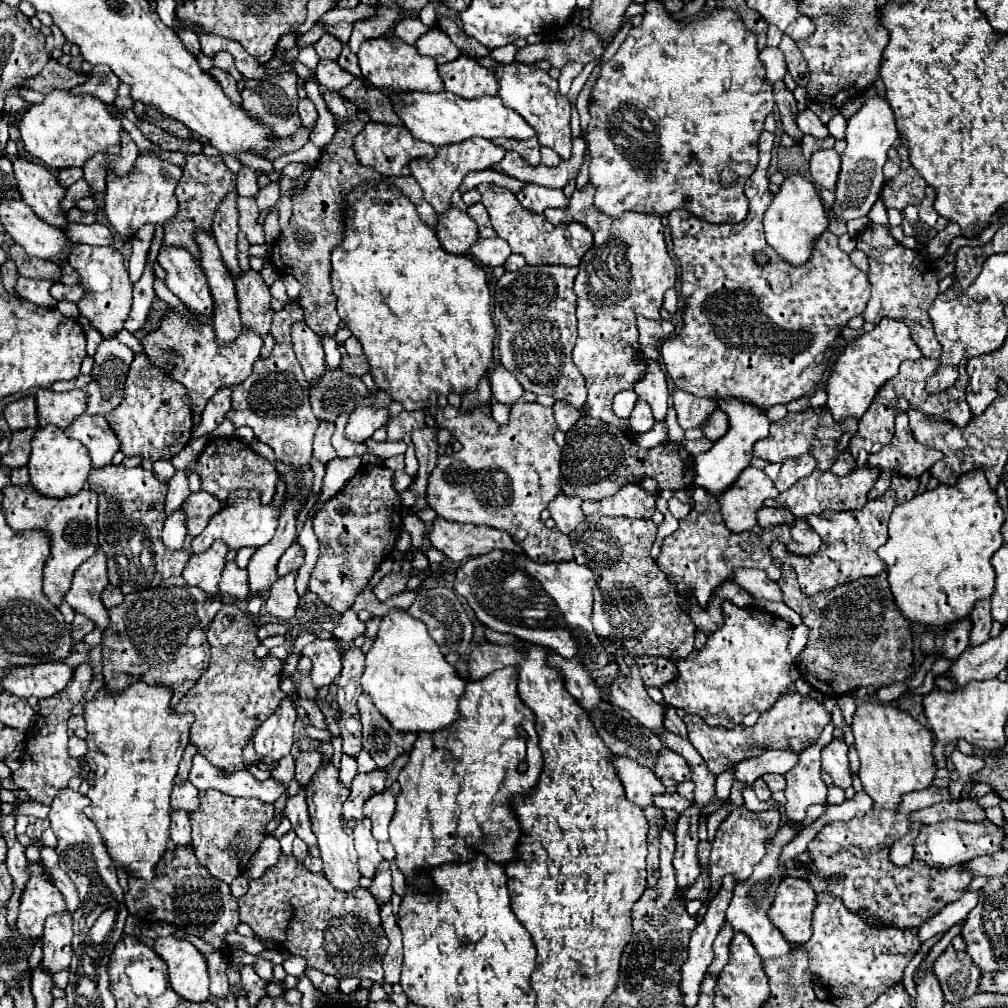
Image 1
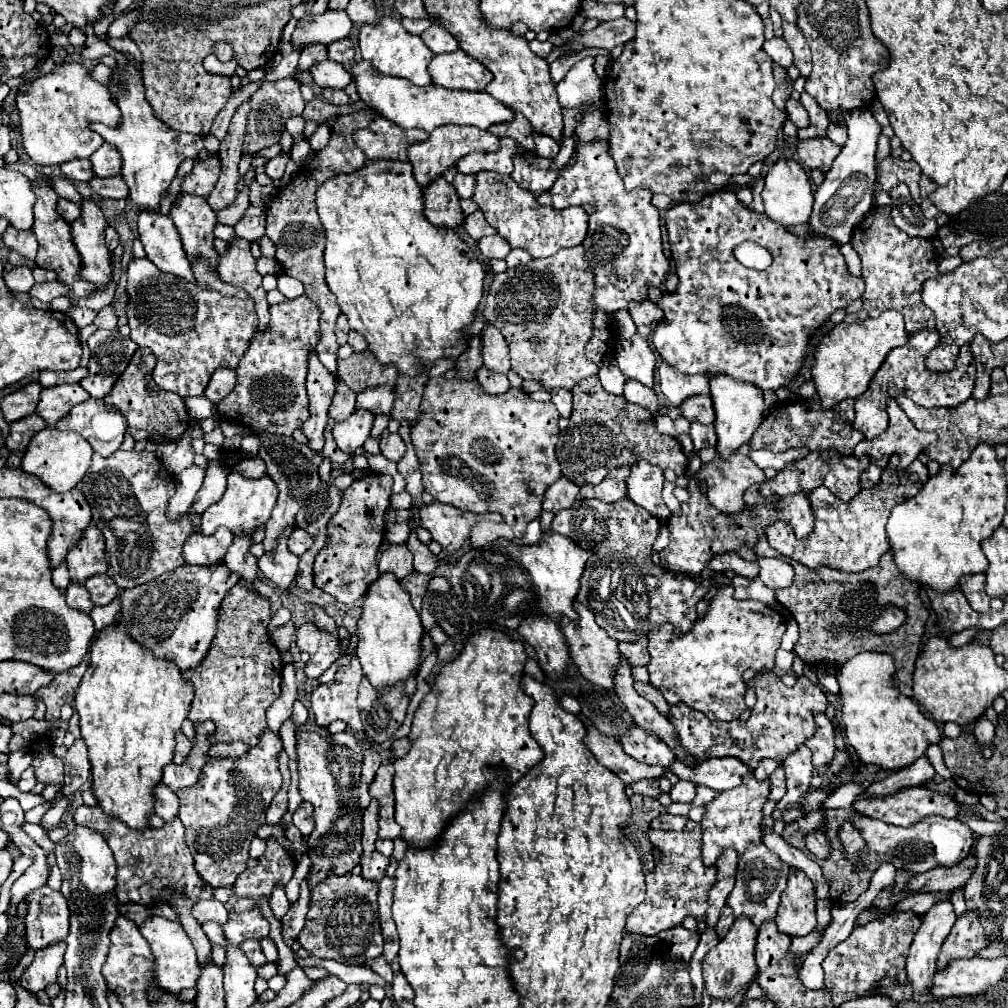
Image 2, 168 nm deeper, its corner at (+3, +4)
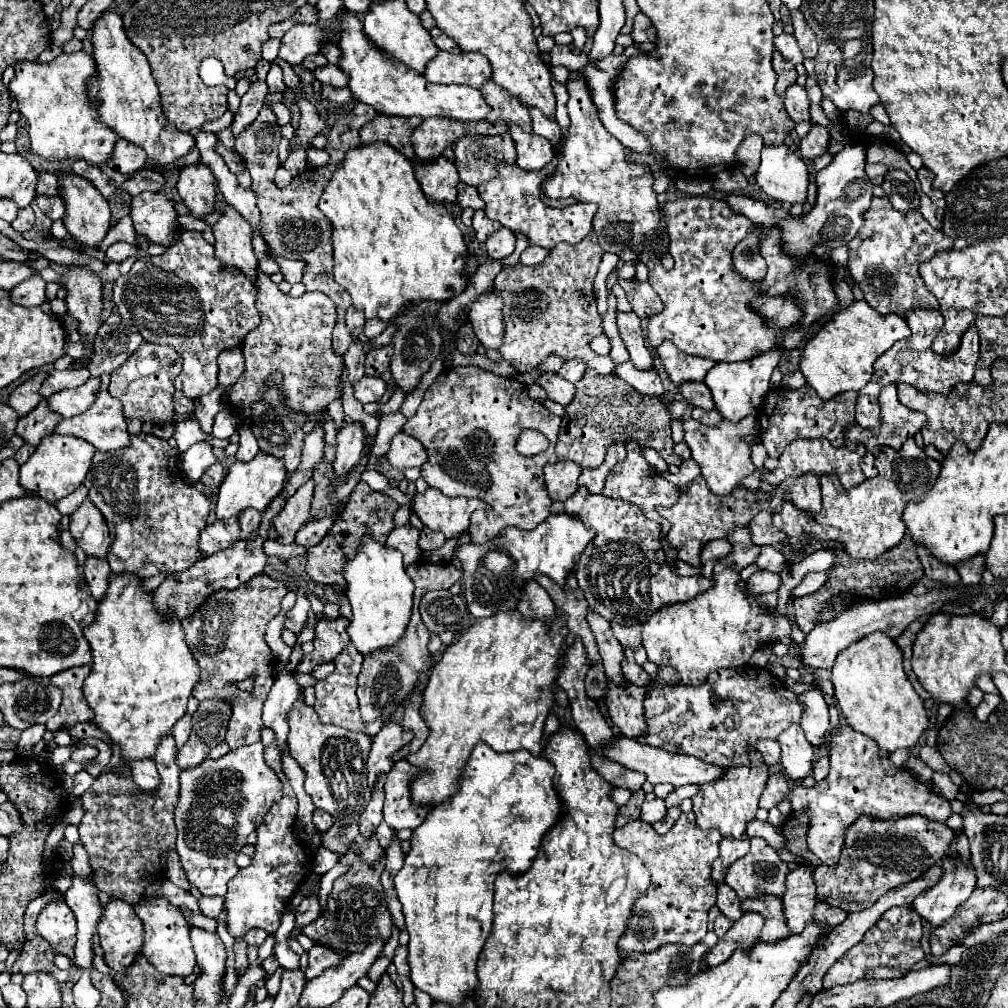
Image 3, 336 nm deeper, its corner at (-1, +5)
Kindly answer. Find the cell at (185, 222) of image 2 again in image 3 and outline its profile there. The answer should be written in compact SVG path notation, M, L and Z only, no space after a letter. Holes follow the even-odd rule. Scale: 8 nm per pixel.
M188 165L182 167L178 179L180 201L188 207L188 215L196 219L204 219L214 211L214 175L204 165Z

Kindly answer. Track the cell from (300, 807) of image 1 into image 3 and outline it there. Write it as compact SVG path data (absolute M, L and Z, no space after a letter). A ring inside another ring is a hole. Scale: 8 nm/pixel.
M314 809L314 825L318 831L326 831L332 825L332 817L322 809Z

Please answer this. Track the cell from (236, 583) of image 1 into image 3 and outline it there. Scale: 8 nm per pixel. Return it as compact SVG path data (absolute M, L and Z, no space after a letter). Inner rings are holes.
M246 509L246 513L242 513L240 517L240 527L254 531L260 527L260 519L262 519L262 513L258 513L256 509Z

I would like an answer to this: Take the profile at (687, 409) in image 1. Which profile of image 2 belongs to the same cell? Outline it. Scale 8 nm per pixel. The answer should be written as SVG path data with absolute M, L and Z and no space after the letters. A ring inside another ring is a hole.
M664 360L658 368L658 376L660 376L662 394L666 396L666 400L672 406L680 406L680 402L684 398L690 398L696 394L710 394L708 376L704 376L704 374L682 374Z

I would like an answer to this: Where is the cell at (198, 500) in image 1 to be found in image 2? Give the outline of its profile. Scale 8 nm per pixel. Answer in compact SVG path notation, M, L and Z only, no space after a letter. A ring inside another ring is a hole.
M212 460L210 466L206 468L206 478L202 484L202 490L194 498L194 510L196 514L202 514L208 506L220 500L220 496L226 490L226 476L228 476L228 466L222 460Z

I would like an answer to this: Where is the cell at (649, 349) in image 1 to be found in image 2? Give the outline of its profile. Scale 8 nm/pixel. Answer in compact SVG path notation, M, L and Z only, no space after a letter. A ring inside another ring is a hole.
M648 298L642 302L634 300L632 304L628 304L628 312L630 312L630 316L638 328L638 334L642 338L648 338L652 334L652 330L656 328L656 324L660 322L660 318L664 316L662 310L658 308L658 304Z

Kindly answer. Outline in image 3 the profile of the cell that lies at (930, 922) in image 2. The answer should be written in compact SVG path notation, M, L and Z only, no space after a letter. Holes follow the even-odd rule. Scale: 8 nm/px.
M948 859L942 863L946 873L926 893L920 893L912 907L930 923L930 935L950 921L958 907L970 897L976 885L976 873L972 867L964 867L960 859Z

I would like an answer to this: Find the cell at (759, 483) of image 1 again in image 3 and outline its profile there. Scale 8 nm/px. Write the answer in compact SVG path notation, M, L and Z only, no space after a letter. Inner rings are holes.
M754 415L744 417L740 423L730 423L724 419L716 427L706 427L694 419L684 421L684 441L692 451L692 459L702 467L702 475L710 491L716 493L718 497L728 497L746 475L756 471L750 459L750 445L740 441L742 435L754 435L754 433L758 433L758 419Z

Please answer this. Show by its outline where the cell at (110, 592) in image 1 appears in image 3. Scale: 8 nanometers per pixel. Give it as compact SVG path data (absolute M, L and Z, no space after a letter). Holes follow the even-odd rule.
M86 559L86 567L84 567L84 575L86 575L86 583L90 587L90 593L96 601L102 601L110 583L110 567L108 561L102 559Z

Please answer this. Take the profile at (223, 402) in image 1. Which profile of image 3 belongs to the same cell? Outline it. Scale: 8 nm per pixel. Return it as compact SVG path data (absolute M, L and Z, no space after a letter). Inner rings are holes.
M234 347L234 349L226 349L220 353L218 357L218 385L222 389L230 389L238 377L244 373L244 359L242 359L242 349Z

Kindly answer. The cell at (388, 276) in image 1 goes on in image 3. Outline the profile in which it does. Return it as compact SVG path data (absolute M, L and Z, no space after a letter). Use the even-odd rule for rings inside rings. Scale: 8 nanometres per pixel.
M370 143L370 145L362 145L358 149L352 149L352 153L346 153L346 159L344 163L338 165L338 169L334 171L328 187L324 189L322 197L320 197L320 203L318 207L322 209L322 213L330 219L332 223L332 247L334 247L334 281L346 289L352 297L352 305L354 309L358 311L364 311L366 319L382 319L382 321L390 321L394 319L396 315L404 313L408 307L414 307L422 301L436 301L436 303L444 303L452 297L456 297L458 293L462 293L468 285L470 285L470 273L466 269L466 263L468 263L468 245L464 241L464 235L462 231L458 229L458 225L454 223L454 219L448 215L446 207L440 205L440 203L428 203L422 189L420 189L420 183L414 175L414 163L410 159L406 159L402 153L398 153L396 149L388 147L386 143Z

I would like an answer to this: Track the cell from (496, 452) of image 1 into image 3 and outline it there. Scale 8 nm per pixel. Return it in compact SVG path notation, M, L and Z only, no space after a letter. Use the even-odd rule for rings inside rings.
M452 367L446 369L436 383L424 393L424 399L416 415L404 425L404 433L418 439L426 453L428 461L422 465L422 477L426 483L448 497L476 497L490 505L488 511L476 511L470 517L470 539L476 545L482 545L507 527L534 529L551 514L552 501L548 499L544 485L544 465L558 461L554 445L560 431L560 417L552 415L542 403L530 399L524 383L512 377L498 377L492 371L480 367ZM524 429L536 429L546 435L550 447L544 453L524 457L516 451L516 441Z

